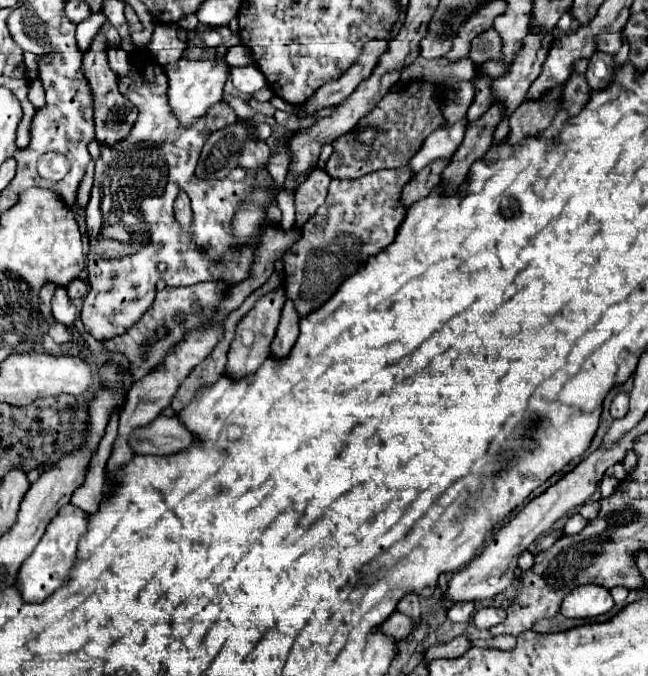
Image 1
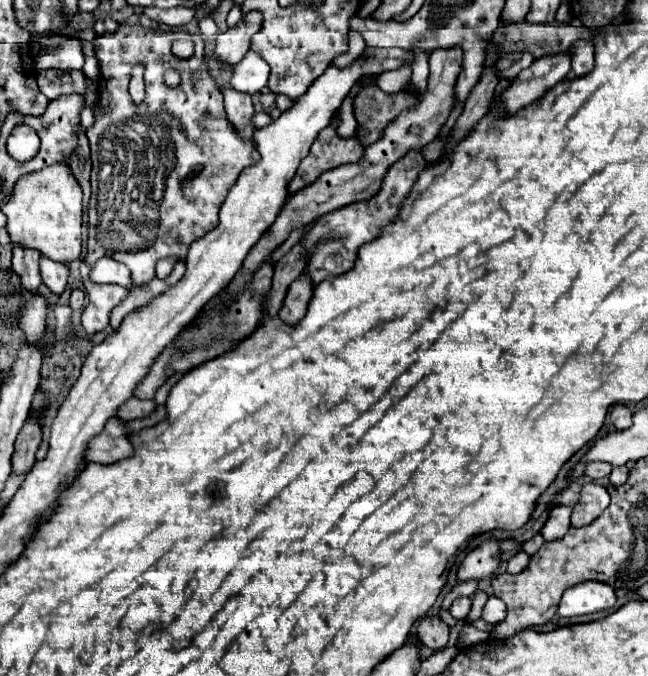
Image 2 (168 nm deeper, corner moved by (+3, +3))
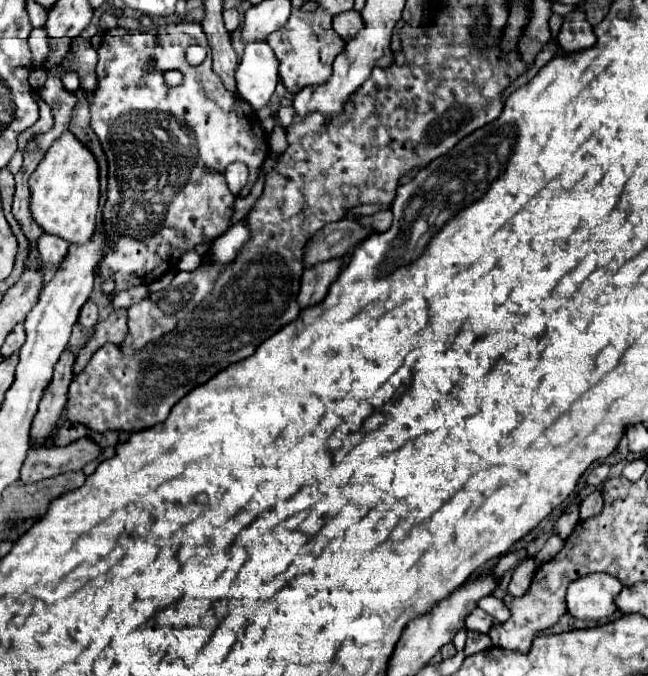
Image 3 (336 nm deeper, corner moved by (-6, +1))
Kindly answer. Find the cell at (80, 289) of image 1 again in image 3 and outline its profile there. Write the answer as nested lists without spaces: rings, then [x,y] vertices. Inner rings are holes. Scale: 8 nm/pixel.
[[[87,300],[83,304],[83,308],[81,308],[79,324],[85,326],[85,328],[91,328],[91,326],[95,326],[95,322],[97,322],[97,306],[91,300]]]

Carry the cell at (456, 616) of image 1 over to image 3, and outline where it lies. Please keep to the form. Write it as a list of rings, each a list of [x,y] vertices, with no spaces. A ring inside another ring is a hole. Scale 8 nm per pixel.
[[[475,608],[467,620],[465,620],[465,628],[467,630],[477,630],[477,632],[489,632],[489,628],[493,626],[493,618],[489,614],[485,614],[483,610]]]

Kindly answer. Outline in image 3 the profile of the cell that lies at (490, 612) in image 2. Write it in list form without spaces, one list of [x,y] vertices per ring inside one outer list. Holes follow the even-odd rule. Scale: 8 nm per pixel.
[[[493,594],[481,598],[481,600],[479,600],[479,608],[483,608],[489,616],[493,616],[495,622],[505,622],[505,620],[511,616],[511,612],[509,612],[509,608],[503,604],[503,600],[495,598]]]

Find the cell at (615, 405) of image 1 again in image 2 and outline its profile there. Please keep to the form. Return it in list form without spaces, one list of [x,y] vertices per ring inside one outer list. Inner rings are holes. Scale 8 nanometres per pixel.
[[[616,406],[616,408],[612,410],[610,418],[612,418],[616,430],[626,430],[626,428],[630,428],[630,424],[632,424],[632,410],[626,408],[626,406]]]

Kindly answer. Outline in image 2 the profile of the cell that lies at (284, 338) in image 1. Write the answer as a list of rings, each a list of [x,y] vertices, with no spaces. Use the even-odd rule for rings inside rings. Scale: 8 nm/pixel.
[[[302,274],[298,280],[294,280],[288,288],[282,308],[278,310],[278,318],[282,318],[284,322],[290,322],[290,324],[296,324],[298,320],[302,320],[306,314],[308,302],[312,300],[312,290],[314,290],[314,284],[312,284],[310,276]]]

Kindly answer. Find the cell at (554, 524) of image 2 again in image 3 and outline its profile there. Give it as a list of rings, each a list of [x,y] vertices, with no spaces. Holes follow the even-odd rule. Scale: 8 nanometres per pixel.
[[[553,534],[553,536],[545,542],[545,546],[541,548],[541,552],[535,554],[535,562],[537,562],[537,566],[541,566],[545,560],[551,560],[561,548],[563,548],[563,538],[559,538],[557,534]]]

